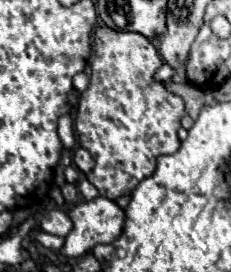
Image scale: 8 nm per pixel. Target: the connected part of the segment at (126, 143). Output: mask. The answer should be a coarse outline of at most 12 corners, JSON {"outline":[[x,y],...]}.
{"outline":[[94,30],[74,126],[116,200],[180,148],[146,36]]}

